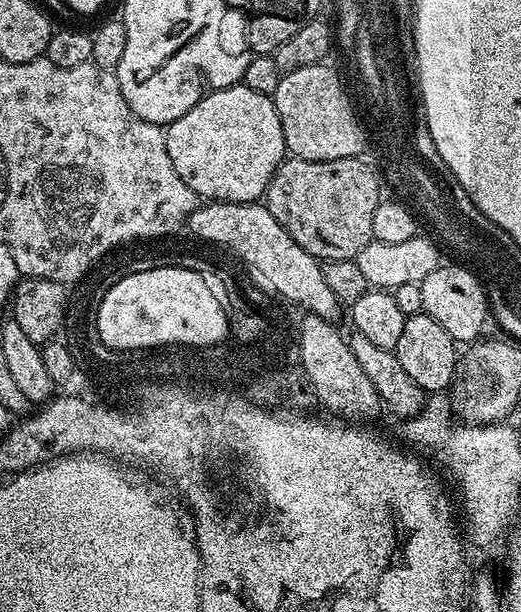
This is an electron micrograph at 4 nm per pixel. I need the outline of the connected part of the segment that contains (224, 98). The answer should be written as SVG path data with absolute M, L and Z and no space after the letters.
M243 84L205 94L186 116L168 123L164 139L174 172L201 199L213 202L263 199L274 172L286 157L275 101L262 92L250 92Z

